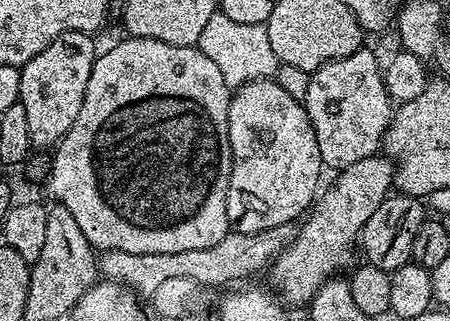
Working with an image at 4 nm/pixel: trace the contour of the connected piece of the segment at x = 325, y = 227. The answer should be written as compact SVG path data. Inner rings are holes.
M375 154L364 158L364 162L355 162L353 166L341 169L335 176L338 177L331 182L330 189L327 192L325 189L315 199L308 215L297 225L294 241L273 257L268 268L270 280L275 284L273 287L282 288L280 296L287 305L309 305L317 291L341 273L338 272L341 268L351 267L350 259L356 256L358 235L364 222L368 222L380 202L391 195L394 161Z

